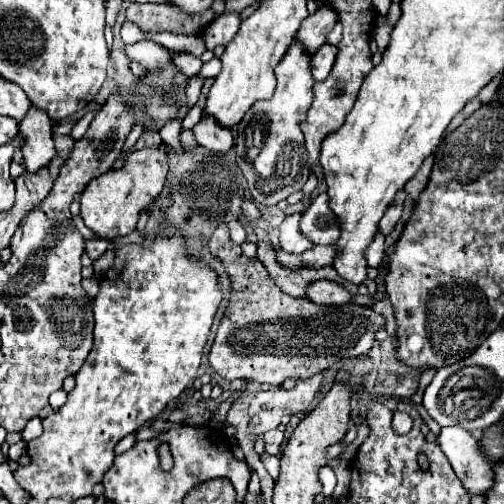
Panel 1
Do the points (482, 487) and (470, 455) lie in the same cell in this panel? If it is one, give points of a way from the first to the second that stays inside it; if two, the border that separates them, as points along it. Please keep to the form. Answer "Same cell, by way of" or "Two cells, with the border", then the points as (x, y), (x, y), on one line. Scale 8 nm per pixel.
Same cell, by way of (476, 471)

